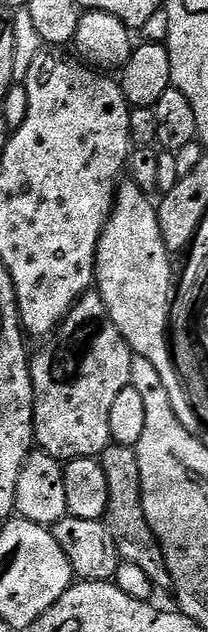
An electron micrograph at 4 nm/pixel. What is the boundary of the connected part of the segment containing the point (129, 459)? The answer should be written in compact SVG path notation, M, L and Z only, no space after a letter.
M113 445L104 450L99 456L102 469L106 473L106 485L110 488L110 501L106 522L110 537L114 537L114 545L118 549L121 560L125 563L138 565L138 569L146 572L150 577L153 588L171 588L172 578L166 565L166 557L162 553L156 534L150 529L146 521L146 513L142 505L142 477L138 469L138 457L135 447Z

